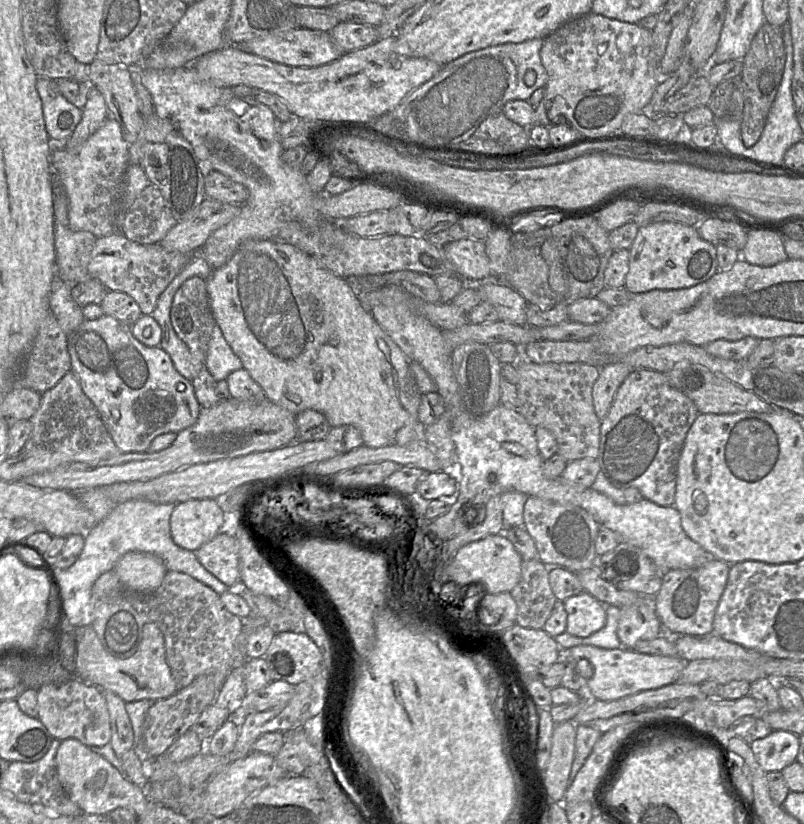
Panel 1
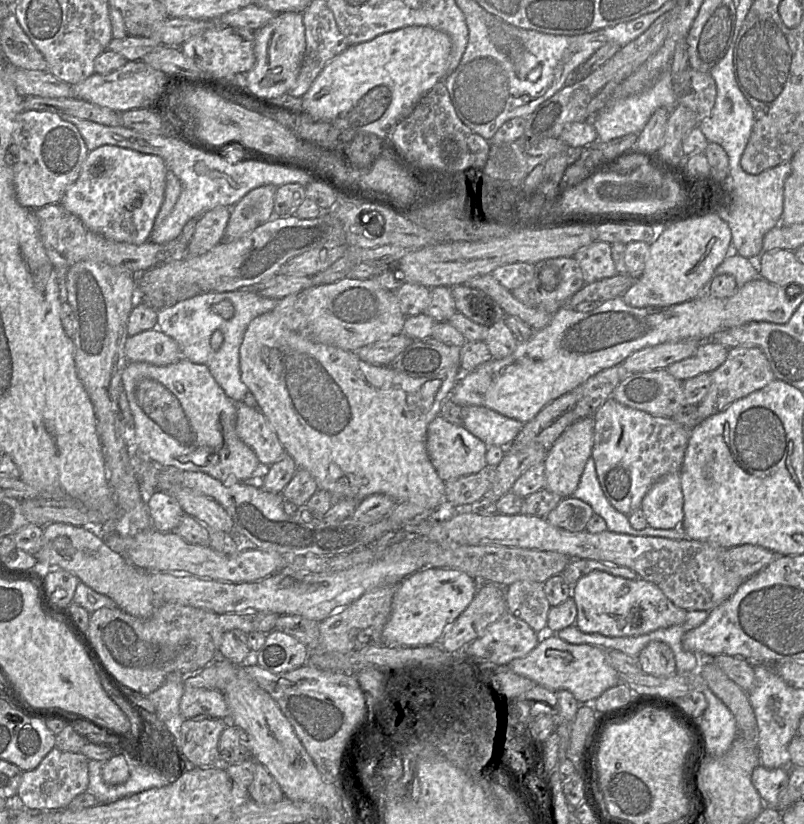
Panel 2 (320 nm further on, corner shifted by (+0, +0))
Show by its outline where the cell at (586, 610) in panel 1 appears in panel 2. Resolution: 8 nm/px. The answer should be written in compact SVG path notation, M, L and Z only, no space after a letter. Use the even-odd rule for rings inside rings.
M594 570L580 578L571 590L577 607L575 626L583 633L606 637L630 637L657 629L684 625L687 611L673 604L653 583L638 578L629 580Z

